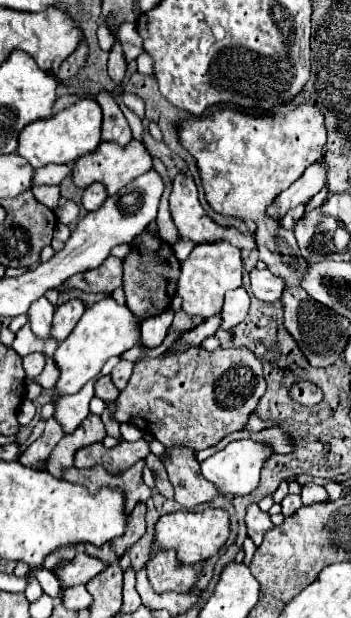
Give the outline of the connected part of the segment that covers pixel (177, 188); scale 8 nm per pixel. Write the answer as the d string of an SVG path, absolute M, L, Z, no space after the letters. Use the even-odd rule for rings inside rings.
M178 173L172 181L172 193L168 197L170 215L182 239L192 243L216 243L228 241L238 249L254 249L254 245L246 245L242 235L234 235L234 229L226 229L216 225L202 209L198 201L198 189L194 181L182 173Z

